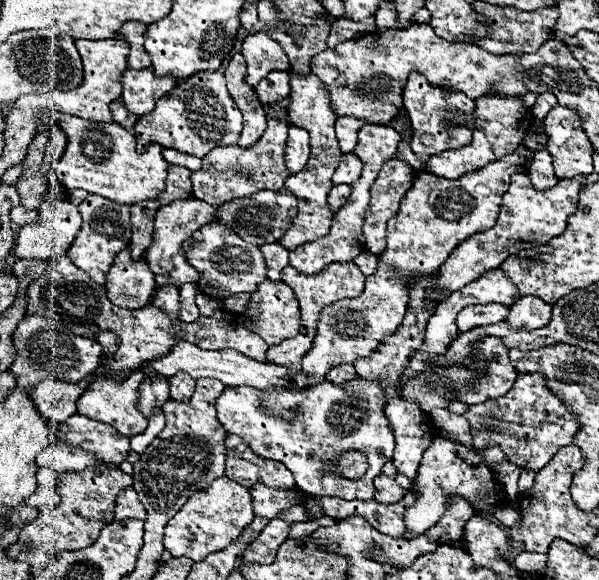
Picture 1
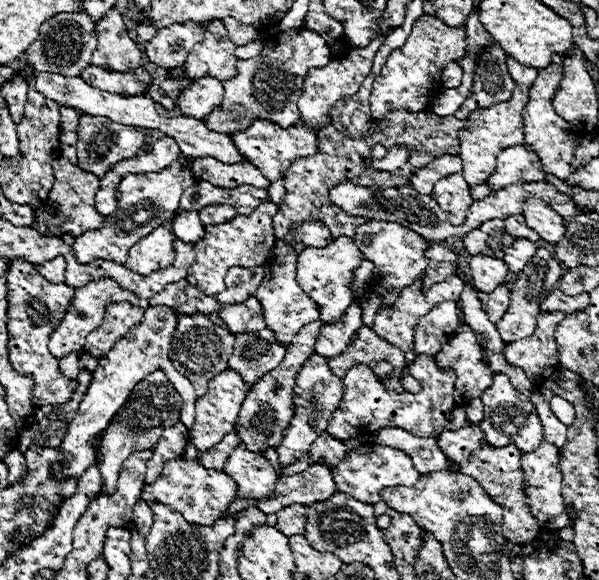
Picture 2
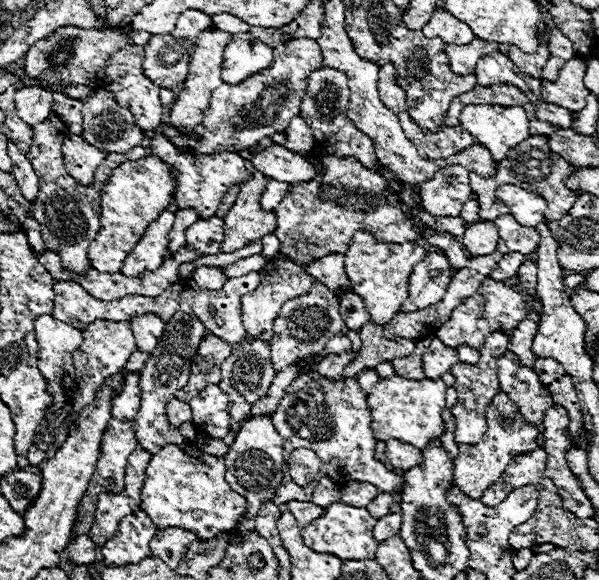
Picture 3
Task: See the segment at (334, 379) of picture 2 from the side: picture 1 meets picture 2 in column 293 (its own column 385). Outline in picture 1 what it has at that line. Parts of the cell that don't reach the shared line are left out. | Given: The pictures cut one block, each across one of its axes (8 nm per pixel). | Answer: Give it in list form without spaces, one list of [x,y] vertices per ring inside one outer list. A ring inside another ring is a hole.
[[[362,378],[336,386],[330,382],[314,384],[304,390],[278,388],[258,392],[238,386],[226,388],[216,400],[218,420],[228,434],[240,436],[254,454],[282,462],[296,478],[296,486],[310,496],[334,496],[342,500],[372,500],[372,480],[382,474],[382,466],[392,460],[394,436],[382,412],[384,394],[374,382]],[[322,452],[362,452],[368,456],[368,470],[360,480],[324,480]]]

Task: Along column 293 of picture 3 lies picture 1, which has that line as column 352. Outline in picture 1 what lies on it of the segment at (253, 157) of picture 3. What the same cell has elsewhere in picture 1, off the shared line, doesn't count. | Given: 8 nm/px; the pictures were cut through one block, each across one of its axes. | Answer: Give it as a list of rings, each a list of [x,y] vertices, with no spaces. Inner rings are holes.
[[[348,152],[348,154],[342,154],[342,160],[332,176],[332,182],[334,184],[354,184],[362,174],[362,162],[358,160],[356,154]]]

